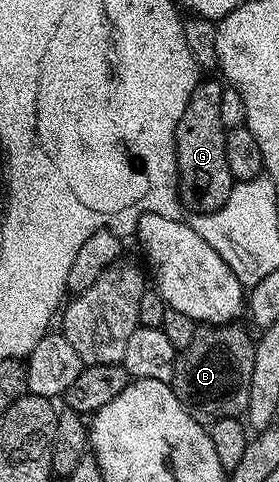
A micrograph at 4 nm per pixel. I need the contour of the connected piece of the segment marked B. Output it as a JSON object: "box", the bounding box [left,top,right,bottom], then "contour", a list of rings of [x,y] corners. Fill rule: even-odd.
{"box":[172,322,256,425],"contour":[[[235,322],[220,326],[197,326],[193,340],[177,354],[172,392],[194,417],[194,421],[211,425],[223,419],[243,416],[250,401],[250,373],[254,373],[256,344]]]}

